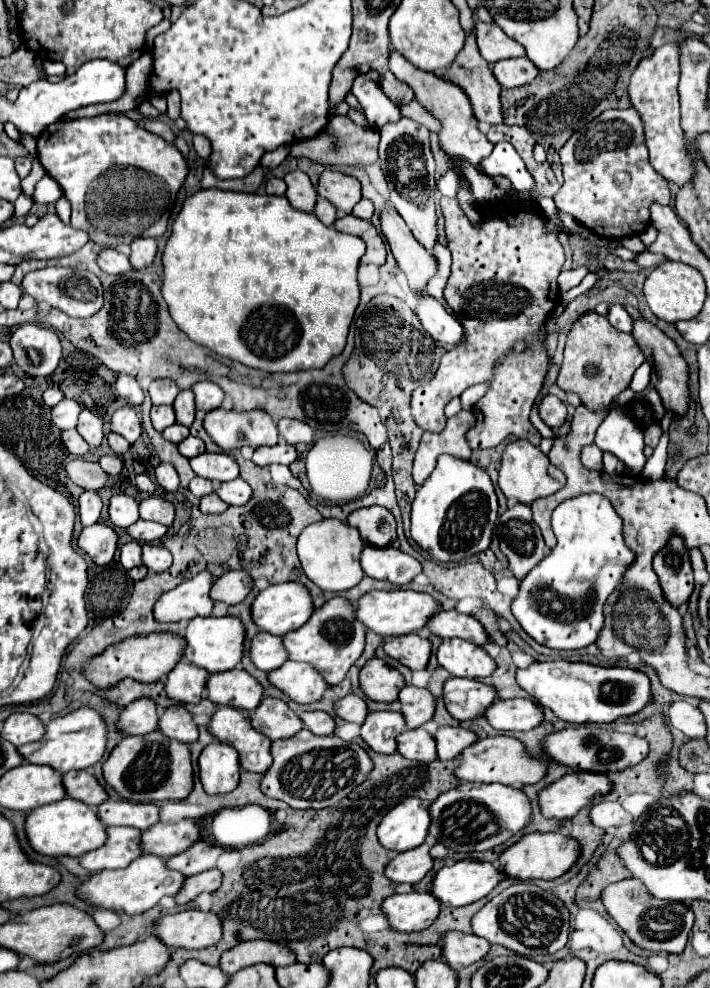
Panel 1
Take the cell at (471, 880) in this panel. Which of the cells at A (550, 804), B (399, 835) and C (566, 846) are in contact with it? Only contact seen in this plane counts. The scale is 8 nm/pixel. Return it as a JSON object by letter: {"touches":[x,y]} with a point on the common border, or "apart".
{"A":"apart","B":"apart","C":{"touches":[499,869]}}

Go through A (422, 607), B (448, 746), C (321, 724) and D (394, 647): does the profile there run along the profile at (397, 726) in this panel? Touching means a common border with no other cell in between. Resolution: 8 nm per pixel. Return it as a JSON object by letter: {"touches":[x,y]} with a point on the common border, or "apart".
{"A":"apart","B":"apart","C":"apart","D":"apart"}

